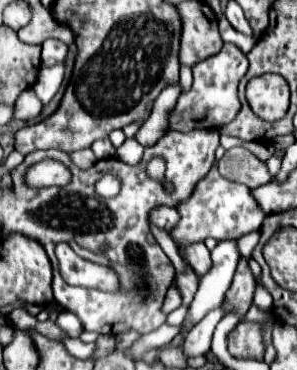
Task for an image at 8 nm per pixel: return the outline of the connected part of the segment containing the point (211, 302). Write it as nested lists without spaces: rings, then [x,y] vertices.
[[[219,241],[217,247],[211,251],[211,259],[213,265],[209,269],[207,275],[203,275],[199,289],[195,293],[193,303],[189,305],[189,313],[183,321],[183,335],[187,335],[187,331],[199,323],[211,309],[215,309],[221,299],[225,297],[231,281],[233,281],[233,273],[239,261],[239,249],[237,249],[237,241]]]

